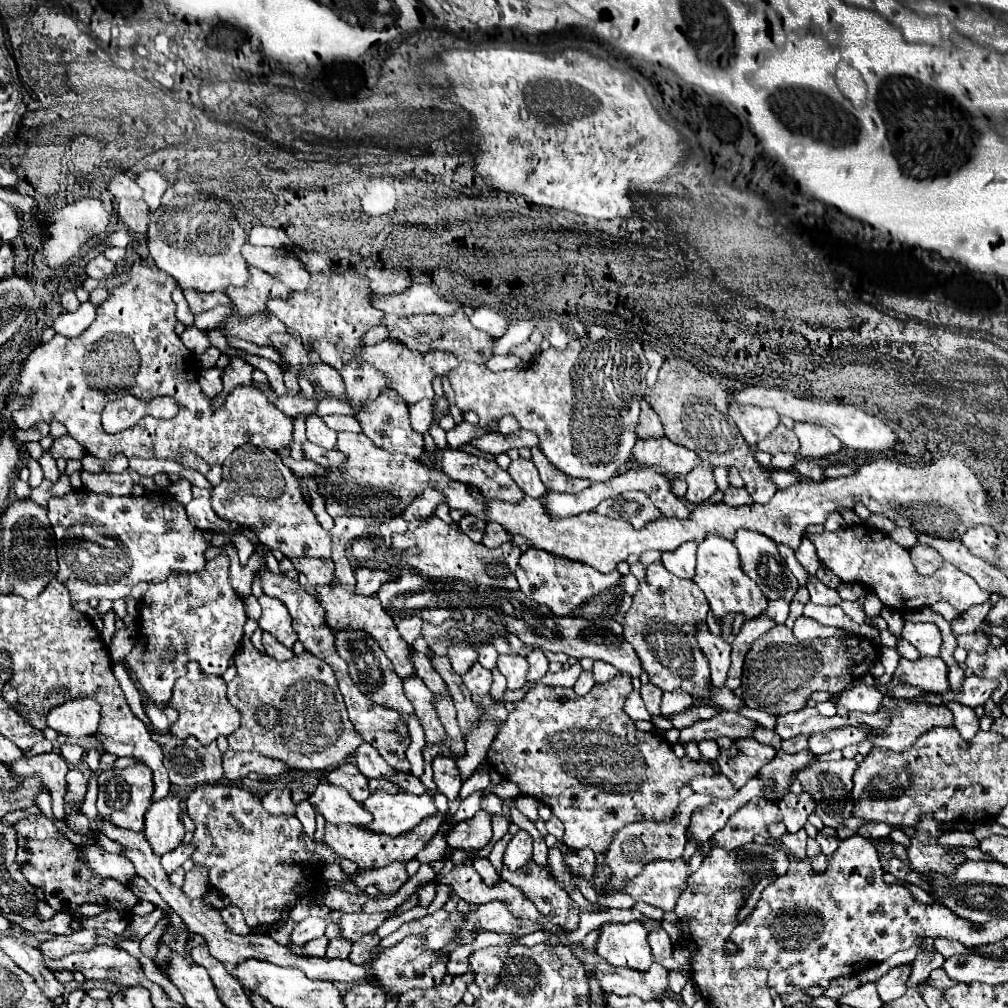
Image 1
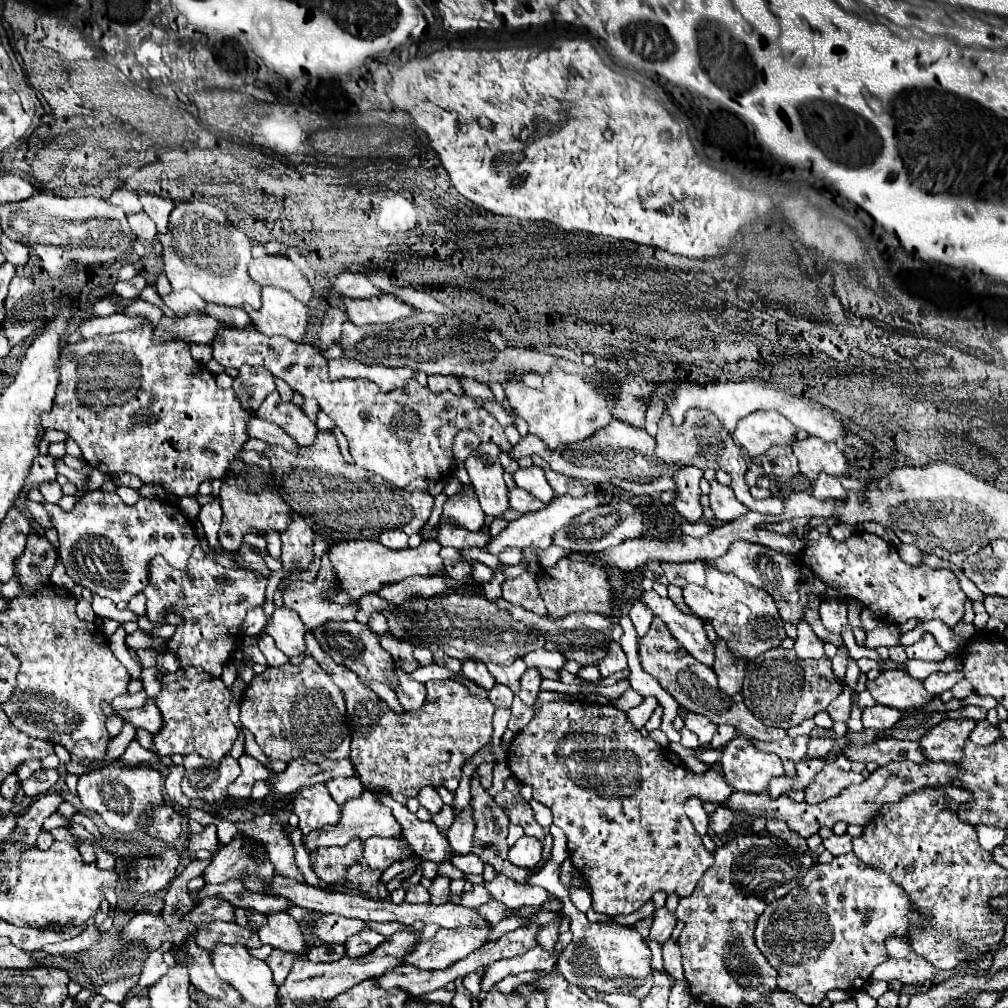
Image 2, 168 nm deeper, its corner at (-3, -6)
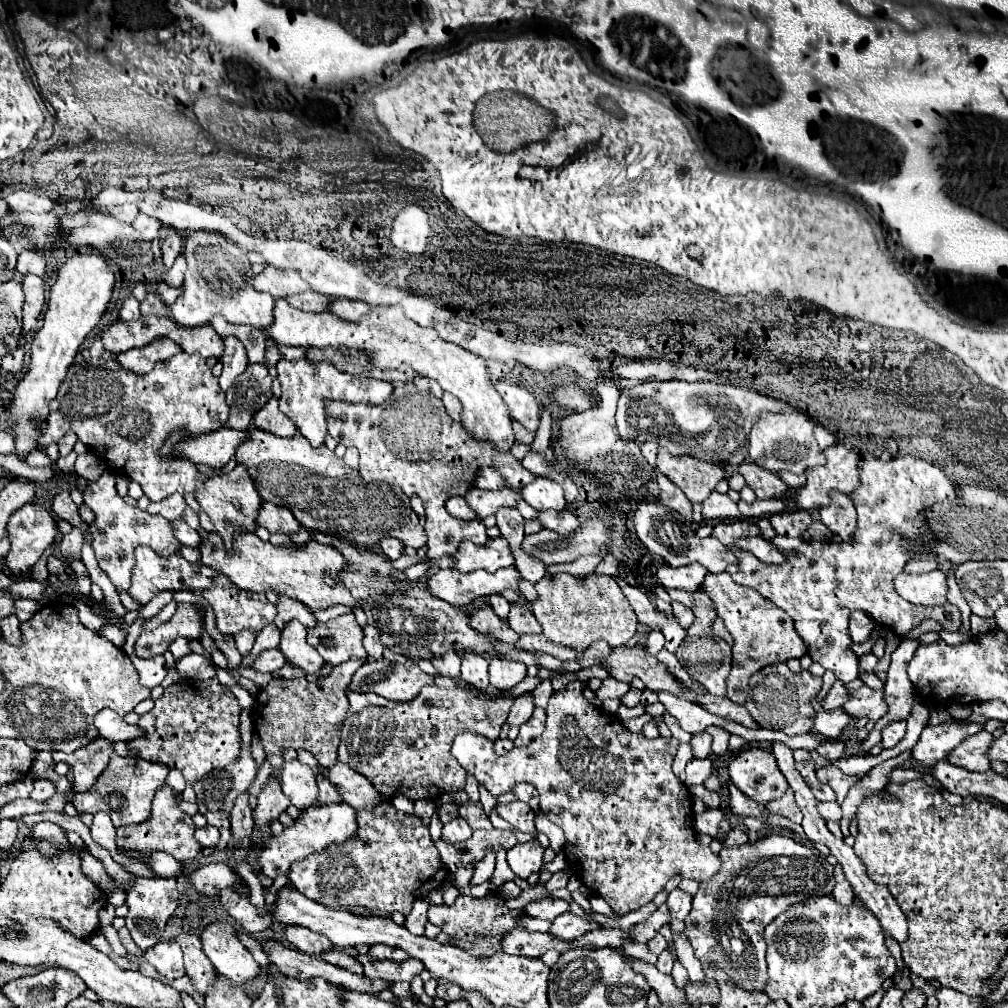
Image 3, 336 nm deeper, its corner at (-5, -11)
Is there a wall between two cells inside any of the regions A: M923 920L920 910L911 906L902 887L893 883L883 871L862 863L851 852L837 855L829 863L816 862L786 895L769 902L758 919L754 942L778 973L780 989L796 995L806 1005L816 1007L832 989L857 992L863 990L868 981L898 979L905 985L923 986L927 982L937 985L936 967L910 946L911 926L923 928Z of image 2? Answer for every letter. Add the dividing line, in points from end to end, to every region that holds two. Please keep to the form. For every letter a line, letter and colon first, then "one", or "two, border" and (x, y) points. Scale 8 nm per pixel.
A: two, border (909, 945), (903, 938), (890, 936), (885, 941), (887, 957), (871, 971), (869, 980)

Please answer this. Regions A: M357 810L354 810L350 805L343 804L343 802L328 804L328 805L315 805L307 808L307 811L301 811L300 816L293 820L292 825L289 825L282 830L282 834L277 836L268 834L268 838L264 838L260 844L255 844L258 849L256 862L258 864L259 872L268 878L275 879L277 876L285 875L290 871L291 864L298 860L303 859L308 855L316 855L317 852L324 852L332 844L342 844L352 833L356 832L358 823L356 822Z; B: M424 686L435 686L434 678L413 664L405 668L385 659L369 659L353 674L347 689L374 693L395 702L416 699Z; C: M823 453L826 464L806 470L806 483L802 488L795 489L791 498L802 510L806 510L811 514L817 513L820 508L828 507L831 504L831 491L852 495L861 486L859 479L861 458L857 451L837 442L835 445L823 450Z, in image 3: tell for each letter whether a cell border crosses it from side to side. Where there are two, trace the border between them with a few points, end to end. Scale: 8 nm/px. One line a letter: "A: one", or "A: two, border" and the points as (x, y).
A: one
B: one
C: one

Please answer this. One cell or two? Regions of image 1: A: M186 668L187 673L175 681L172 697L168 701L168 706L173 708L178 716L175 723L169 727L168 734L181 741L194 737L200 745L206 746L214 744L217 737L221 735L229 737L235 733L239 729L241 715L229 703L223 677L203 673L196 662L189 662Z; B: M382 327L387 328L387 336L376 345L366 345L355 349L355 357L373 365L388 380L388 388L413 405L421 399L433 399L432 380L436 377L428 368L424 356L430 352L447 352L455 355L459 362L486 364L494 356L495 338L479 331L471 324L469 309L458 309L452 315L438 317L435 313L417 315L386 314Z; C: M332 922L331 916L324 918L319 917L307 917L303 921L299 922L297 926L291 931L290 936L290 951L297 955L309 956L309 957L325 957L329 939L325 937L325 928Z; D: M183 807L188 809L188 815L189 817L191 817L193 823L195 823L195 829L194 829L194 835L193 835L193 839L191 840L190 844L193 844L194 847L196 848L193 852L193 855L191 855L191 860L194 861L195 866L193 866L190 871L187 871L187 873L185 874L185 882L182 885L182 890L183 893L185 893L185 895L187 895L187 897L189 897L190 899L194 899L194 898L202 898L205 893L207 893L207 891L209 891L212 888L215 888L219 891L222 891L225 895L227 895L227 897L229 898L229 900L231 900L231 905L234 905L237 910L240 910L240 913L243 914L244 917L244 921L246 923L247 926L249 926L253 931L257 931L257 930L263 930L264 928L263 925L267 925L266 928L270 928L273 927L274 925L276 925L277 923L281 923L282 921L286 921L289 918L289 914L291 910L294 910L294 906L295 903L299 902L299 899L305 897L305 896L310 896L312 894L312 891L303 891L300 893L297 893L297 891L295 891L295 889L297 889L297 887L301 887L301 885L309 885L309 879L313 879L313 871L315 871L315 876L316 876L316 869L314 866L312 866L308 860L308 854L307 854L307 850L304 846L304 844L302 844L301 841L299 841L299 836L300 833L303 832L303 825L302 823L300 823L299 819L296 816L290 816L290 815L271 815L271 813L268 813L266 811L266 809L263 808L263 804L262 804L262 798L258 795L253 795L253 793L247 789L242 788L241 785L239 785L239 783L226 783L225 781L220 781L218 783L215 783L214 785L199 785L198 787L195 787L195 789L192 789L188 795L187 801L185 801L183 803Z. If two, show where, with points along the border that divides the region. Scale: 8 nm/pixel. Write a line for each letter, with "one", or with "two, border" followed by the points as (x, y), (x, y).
A: one
B: two, border (385, 339), (397, 340), (423, 356)
C: two, border (324, 935), (309, 940), (305, 944), (293, 944), (290, 946)
D: two, border (196, 864), (203, 864), (207, 868), (208, 881), (212, 887)

